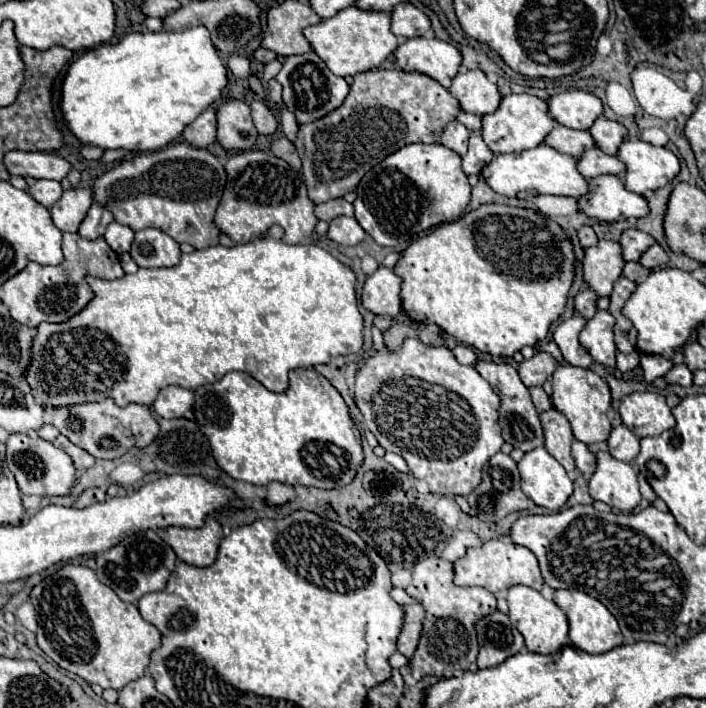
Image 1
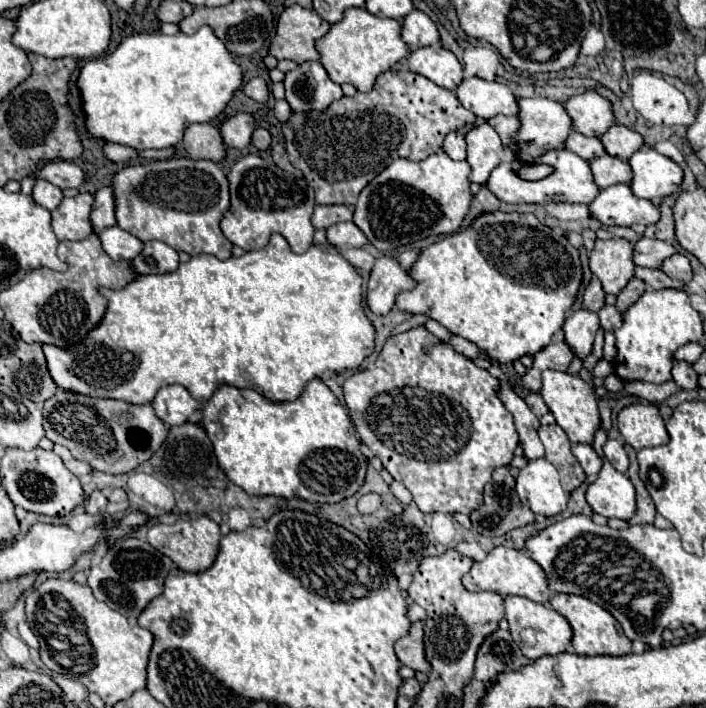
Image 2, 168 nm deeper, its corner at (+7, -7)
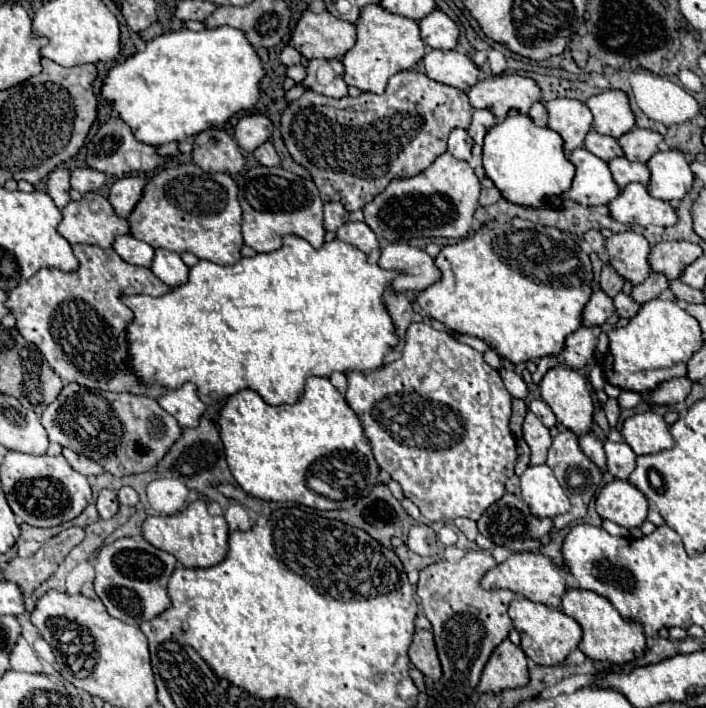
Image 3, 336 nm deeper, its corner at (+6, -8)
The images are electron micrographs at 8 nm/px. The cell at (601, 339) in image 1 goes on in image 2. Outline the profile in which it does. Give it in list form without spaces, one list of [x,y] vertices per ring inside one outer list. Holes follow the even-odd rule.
[[[604,306],[598,312],[598,316],[600,316],[600,326],[604,328],[604,332],[616,330],[616,328],[622,326],[622,314],[614,306]]]

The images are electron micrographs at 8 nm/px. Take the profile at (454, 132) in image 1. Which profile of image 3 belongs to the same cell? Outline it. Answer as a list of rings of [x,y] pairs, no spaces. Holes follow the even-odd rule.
[[[455,129],[451,131],[449,135],[449,147],[447,151],[457,157],[457,159],[463,159],[463,161],[469,161],[471,159],[471,149],[473,149],[473,139],[469,137],[469,133],[465,129]]]

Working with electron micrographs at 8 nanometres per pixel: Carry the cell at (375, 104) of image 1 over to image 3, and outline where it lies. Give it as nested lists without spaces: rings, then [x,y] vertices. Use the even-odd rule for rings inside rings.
[[[401,71],[401,73],[397,73],[397,75],[393,75],[389,79],[387,89],[381,95],[361,93],[361,97],[349,97],[347,95],[347,97],[341,97],[341,99],[333,99],[333,97],[325,97],[321,93],[313,93],[311,89],[305,91],[299,99],[291,101],[287,105],[287,109],[283,111],[283,115],[281,115],[281,135],[283,135],[283,141],[285,141],[291,157],[311,173],[311,177],[313,177],[313,181],[315,181],[315,185],[317,185],[317,189],[321,193],[321,199],[323,201],[341,201],[347,211],[357,211],[357,209],[363,209],[369,201],[373,201],[373,197],[377,197],[377,193],[381,193],[381,189],[385,189],[385,185],[389,185],[389,181],[393,181],[397,177],[415,177],[417,173],[425,171],[441,153],[445,153],[449,133],[453,129],[457,129],[457,127],[461,127],[461,129],[469,127],[471,115],[473,115],[473,107],[471,107],[469,97],[467,97],[465,91],[449,87],[449,85],[443,85],[443,83],[437,83],[437,81],[429,79],[421,71]]]

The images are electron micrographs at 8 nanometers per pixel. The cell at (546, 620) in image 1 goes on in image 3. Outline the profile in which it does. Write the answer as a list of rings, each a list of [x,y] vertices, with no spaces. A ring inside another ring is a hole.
[[[515,597],[509,605],[509,617],[515,623],[515,629],[521,633],[521,649],[529,659],[533,659],[537,665],[559,665],[565,661],[565,657],[577,649],[583,629],[581,625],[565,615],[559,609],[529,601],[525,597]]]

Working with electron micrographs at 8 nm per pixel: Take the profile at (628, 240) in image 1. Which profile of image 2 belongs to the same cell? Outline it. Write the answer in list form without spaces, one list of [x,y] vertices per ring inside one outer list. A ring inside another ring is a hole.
[[[640,238],[632,242],[632,250],[634,250],[632,262],[644,268],[660,268],[660,262],[676,252],[674,246],[652,238]]]

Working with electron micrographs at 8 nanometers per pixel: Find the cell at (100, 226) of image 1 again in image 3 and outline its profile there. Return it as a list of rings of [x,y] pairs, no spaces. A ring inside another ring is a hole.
[[[123,177],[111,185],[109,201],[115,207],[117,215],[127,217],[135,209],[137,201],[143,195],[145,183],[147,183],[145,177]]]

